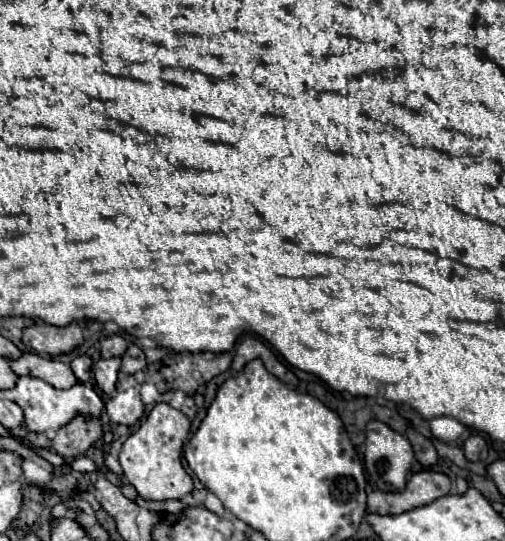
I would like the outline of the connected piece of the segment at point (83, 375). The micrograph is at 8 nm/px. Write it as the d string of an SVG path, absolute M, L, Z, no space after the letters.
M77 356L73 362L71 362L71 368L73 368L73 372L75 372L75 376L77 376L77 380L79 382L87 382L89 380L89 370L91 370L91 358L89 356Z

